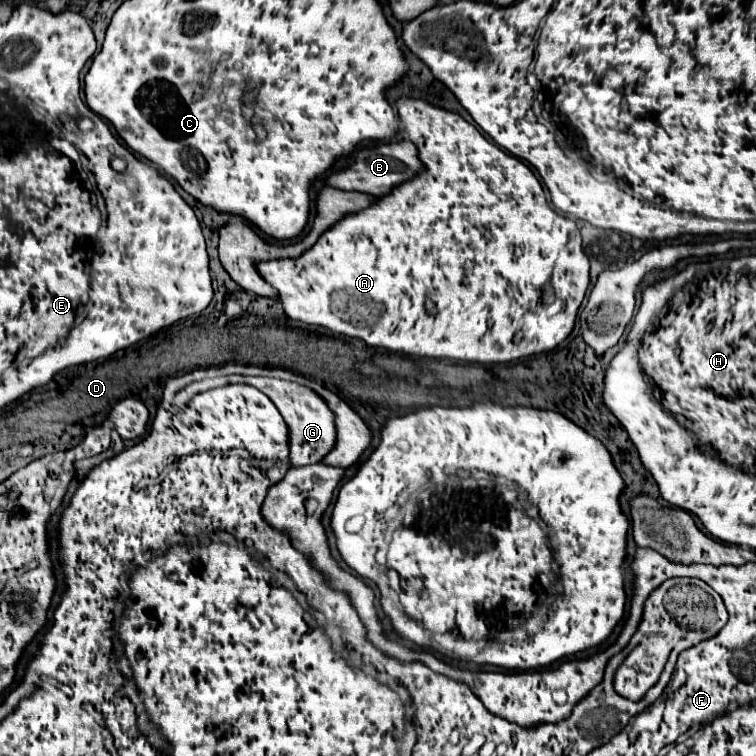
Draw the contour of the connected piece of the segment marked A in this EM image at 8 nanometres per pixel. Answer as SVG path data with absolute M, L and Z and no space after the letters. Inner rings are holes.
M409 97L397 99L397 111L399 111L399 123L401 123L399 131L403 139L409 139L417 147L417 155L425 167L419 173L419 179L411 179L401 185L395 185L391 193L375 197L375 201L367 209L345 215L341 223L327 229L317 239L317 243L305 253L301 253L297 259L275 259L275 261L257 263L255 265L257 273L269 285L273 285L273 289L277 291L277 299L289 319L301 321L307 325L327 327L336 335L363 339L369 347L383 347L383 349L407 353L407 355L421 355L421 357L433 357L433 359L449 359L456 363L481 365L510 363L518 360L519 357L529 357L535 353L555 349L559 343L563 343L571 335L575 321L577 321L579 307L589 287L589 259L583 253L583 241L581 241L581 233L575 221L565 215L559 215L557 211L549 207L539 179L523 161L515 159L513 155L507 155L503 149L487 141L459 113L431 105L421 99L409 99ZM545 283L551 283L553 293L555 293L555 301L551 305L543 305Z

